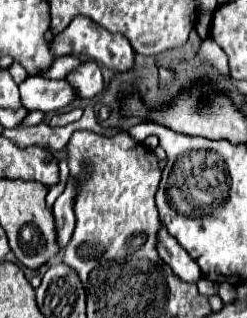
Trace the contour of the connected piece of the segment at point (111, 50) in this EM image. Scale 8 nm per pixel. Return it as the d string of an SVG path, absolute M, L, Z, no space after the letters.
M75 17L65 31L61 31L59 35L55 35L49 41L49 49L53 53L53 57L63 57L63 55L75 55L75 57L87 57L93 59L97 63L101 63L103 67L111 69L111 71L129 71L135 65L135 51L131 47L131 43L127 41L127 37L119 35L119 33L111 33L107 29L103 29L99 23L91 21L89 17Z

